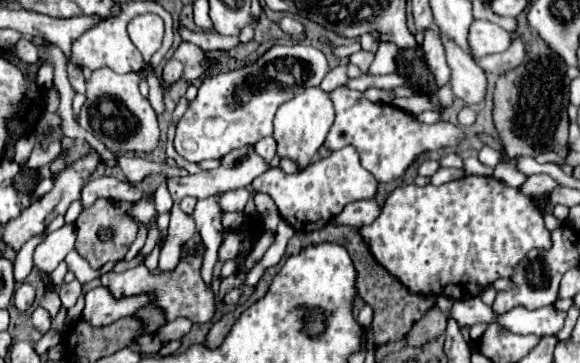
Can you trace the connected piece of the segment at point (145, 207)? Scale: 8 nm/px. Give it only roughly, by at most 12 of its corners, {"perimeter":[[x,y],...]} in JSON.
{"perimeter":[[134,202],[132,216],[138,224],[150,226],[156,216],[154,202]]}

